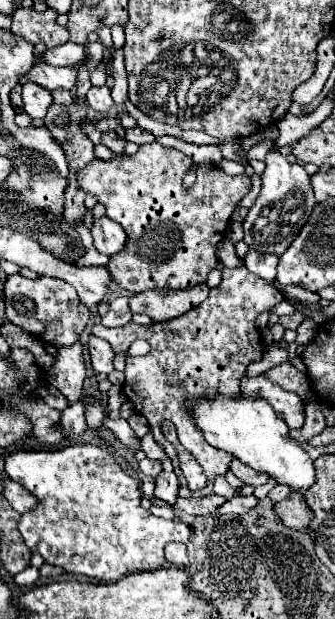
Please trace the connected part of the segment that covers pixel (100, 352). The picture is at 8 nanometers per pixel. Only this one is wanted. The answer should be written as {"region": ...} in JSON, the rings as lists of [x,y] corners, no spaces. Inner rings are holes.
{"region":[[[90,335],[90,341],[88,341],[88,351],[90,351],[90,365],[96,373],[112,373],[114,367],[112,367],[112,359],[114,359],[114,351],[110,347],[110,343],[106,343],[104,339],[100,337],[94,337]]]}

